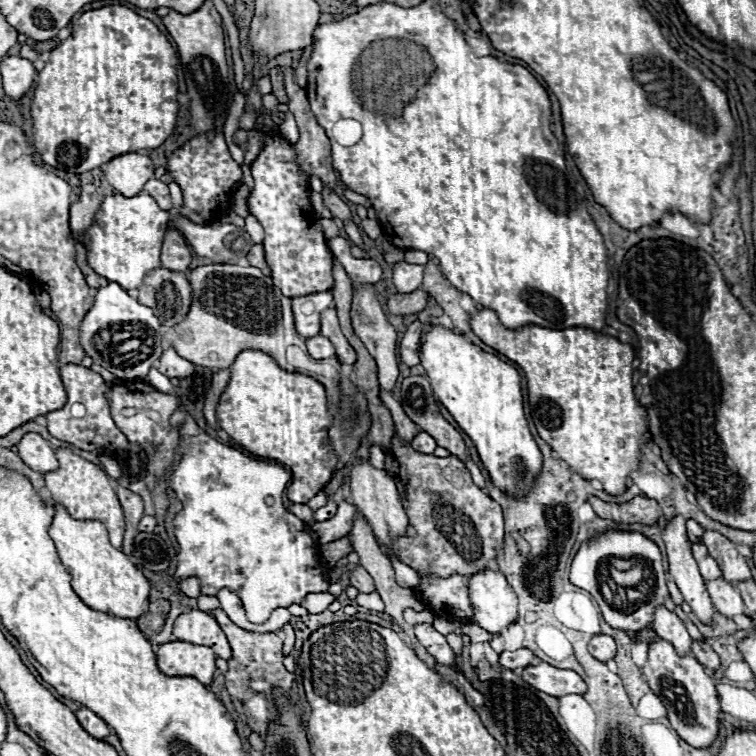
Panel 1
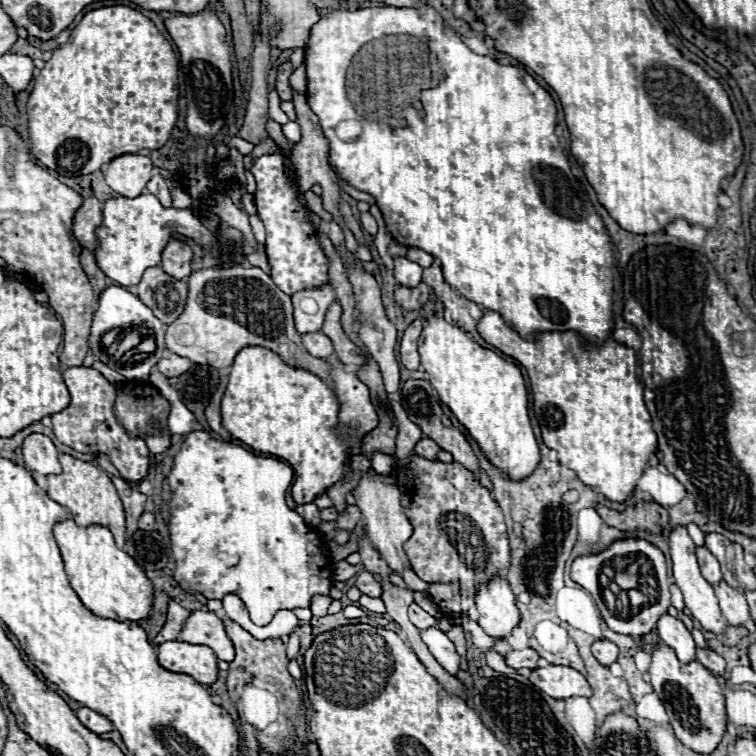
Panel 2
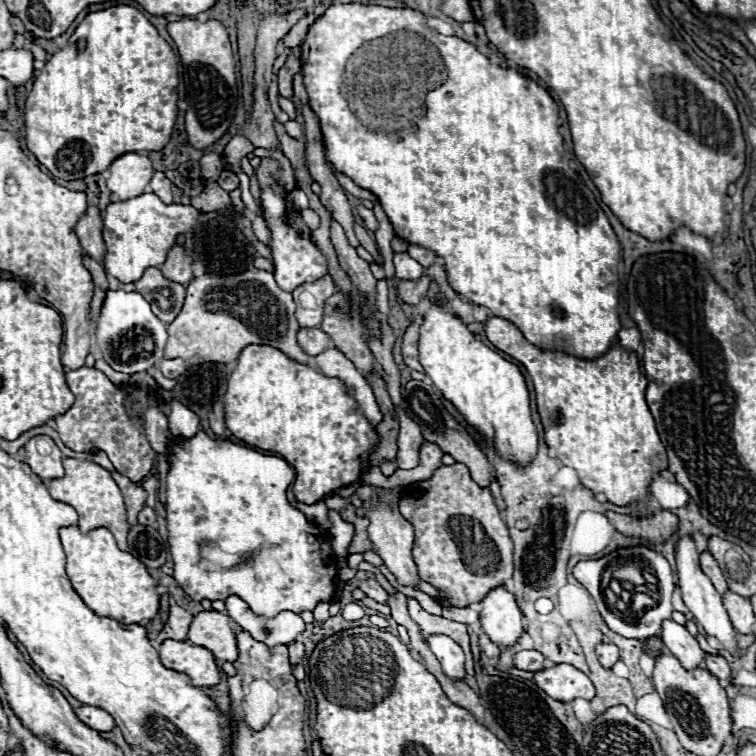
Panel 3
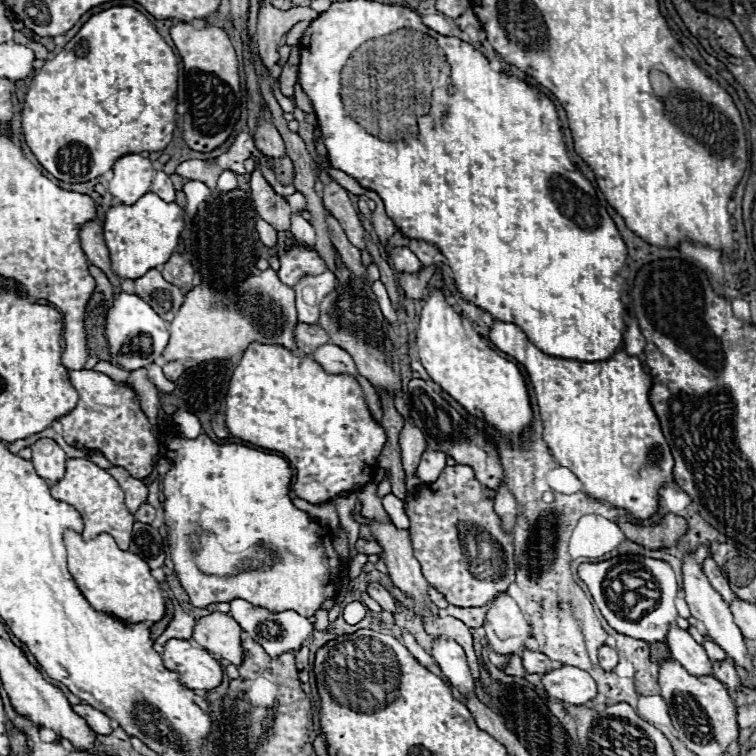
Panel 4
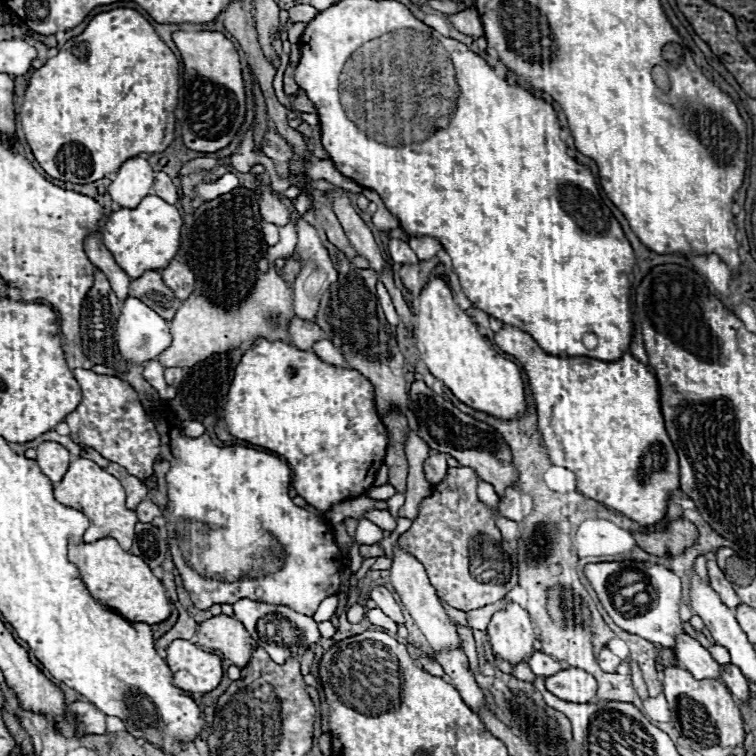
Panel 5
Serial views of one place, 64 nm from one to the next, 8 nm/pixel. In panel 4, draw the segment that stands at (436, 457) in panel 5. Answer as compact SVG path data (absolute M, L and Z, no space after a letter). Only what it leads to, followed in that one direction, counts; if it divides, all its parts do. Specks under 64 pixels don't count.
M426 450L422 454L420 466L418 466L418 478L424 480L426 484L438 480L438 476L442 474L442 468L446 468L446 454L444 452L436 452L436 450Z

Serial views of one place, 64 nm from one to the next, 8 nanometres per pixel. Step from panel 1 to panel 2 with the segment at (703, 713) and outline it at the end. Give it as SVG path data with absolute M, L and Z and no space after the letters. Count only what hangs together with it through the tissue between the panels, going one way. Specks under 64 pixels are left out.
M664 644L654 648L652 652L648 676L650 684L654 686L654 692L666 706L676 738L698 754L712 754L720 744L722 736L726 734L726 704L718 678L708 672L700 662L682 664L676 658L674 650Z

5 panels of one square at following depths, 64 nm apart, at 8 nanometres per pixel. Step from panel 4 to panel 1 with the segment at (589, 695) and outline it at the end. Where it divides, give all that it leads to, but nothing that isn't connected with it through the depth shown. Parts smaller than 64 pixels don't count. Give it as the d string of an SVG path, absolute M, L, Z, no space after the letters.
M546 662L524 668L522 678L530 686L554 698L560 698L566 694L586 694L586 682L582 680L582 676L578 676L574 670L562 670Z

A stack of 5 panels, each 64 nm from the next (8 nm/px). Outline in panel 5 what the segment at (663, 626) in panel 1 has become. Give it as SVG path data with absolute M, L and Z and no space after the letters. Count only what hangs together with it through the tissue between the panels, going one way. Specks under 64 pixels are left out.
M688 634L678 638L676 658L678 658L678 664L686 668L696 680L704 680L704 678L720 680L722 666L710 656L710 652L698 640L690 638Z

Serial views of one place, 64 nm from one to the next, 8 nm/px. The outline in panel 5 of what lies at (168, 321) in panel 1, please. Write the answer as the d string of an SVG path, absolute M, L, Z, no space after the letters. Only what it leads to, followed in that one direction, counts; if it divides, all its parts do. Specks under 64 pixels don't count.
M154 270L144 272L140 278L132 280L132 296L138 296L138 300L154 308L154 312L158 312L164 320L172 320L182 304Z

